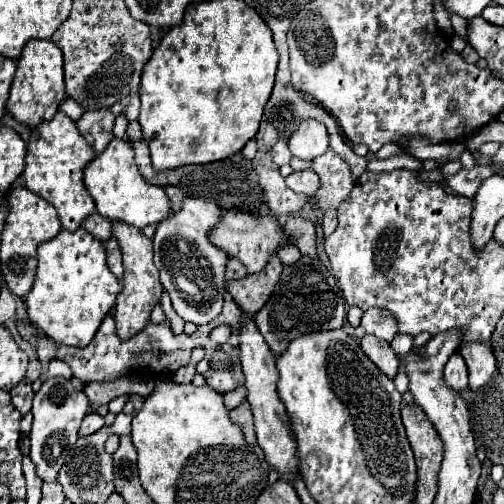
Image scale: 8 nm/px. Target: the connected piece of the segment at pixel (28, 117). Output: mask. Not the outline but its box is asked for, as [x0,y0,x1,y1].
[8,39,66,127]

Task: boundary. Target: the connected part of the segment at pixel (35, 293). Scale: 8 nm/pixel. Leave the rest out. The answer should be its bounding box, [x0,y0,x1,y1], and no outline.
[26,227,120,347]

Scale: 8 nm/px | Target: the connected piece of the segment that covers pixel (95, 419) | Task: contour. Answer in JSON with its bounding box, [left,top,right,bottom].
[80,413,104,437]

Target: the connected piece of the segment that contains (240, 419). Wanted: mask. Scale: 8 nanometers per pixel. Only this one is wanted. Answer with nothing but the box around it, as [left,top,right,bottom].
[230,403,256,445]

